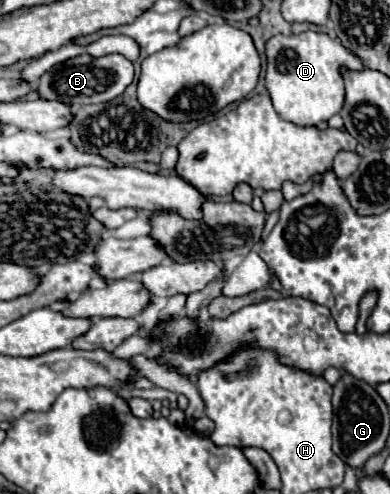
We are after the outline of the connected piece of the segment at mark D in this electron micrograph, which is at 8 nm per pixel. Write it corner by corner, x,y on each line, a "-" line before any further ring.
304,31
288,37
276,35
266,43
266,55
266,89
270,91
274,109
282,119
302,127
318,125
340,113
344,105
342,67
364,69
362,61
358,61
338,39
330,39
326,33
318,31

